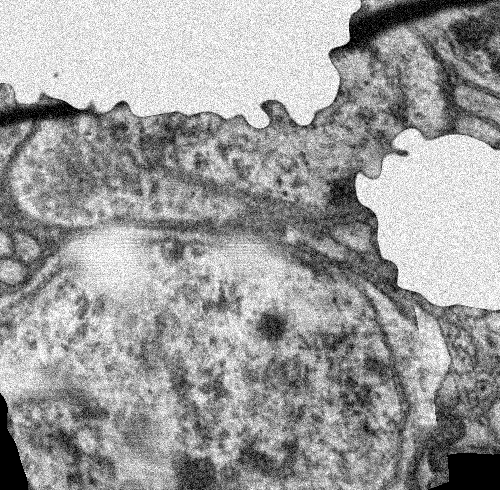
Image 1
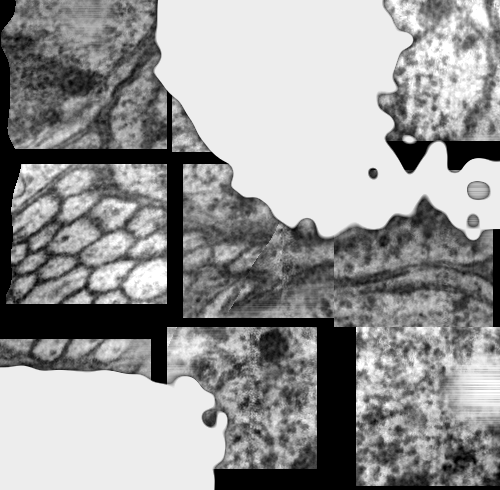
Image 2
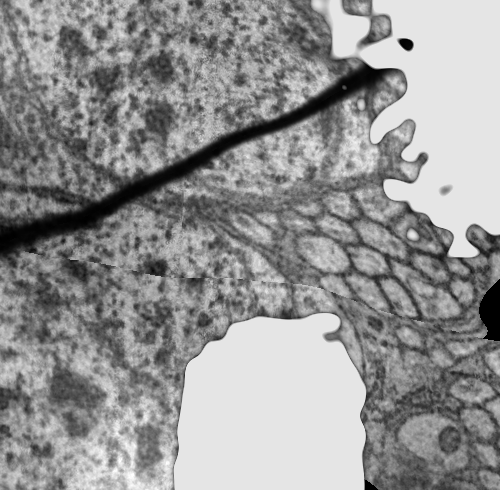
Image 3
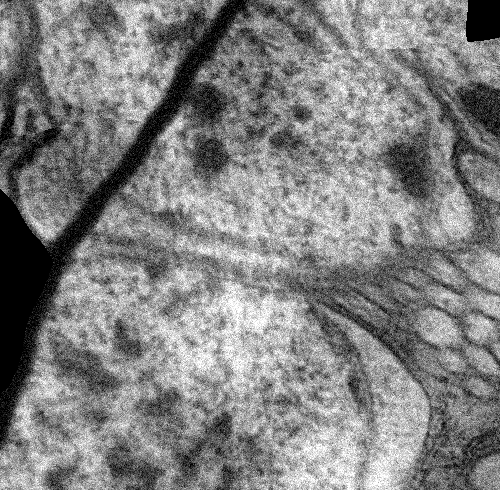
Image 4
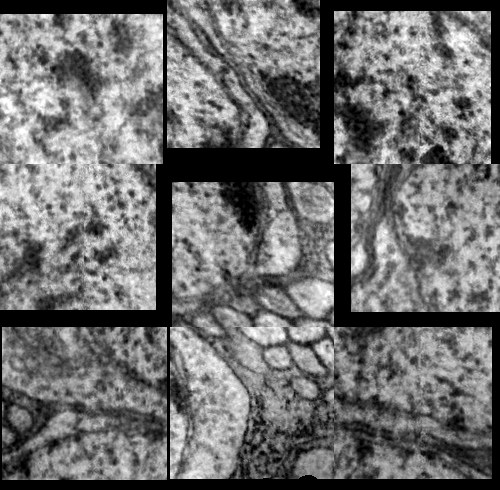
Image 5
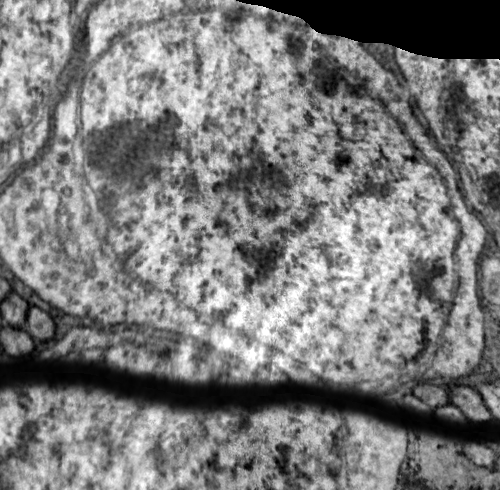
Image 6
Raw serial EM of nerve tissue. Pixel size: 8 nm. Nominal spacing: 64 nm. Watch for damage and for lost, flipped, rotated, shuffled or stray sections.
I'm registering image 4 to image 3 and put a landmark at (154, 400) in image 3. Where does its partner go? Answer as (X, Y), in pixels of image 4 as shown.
(218, 467)

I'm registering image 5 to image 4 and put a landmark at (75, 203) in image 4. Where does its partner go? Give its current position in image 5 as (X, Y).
(33, 347)

